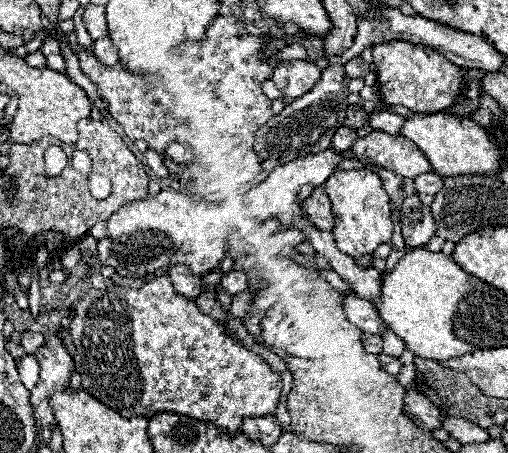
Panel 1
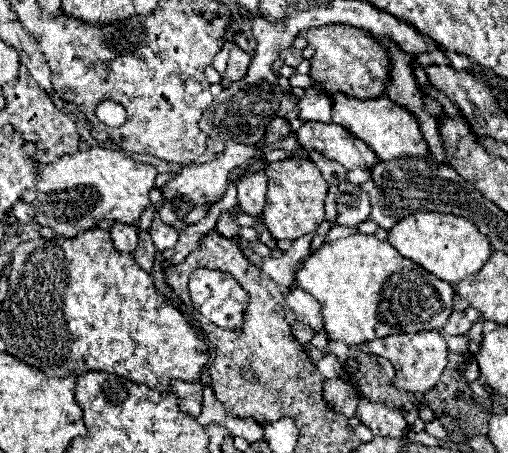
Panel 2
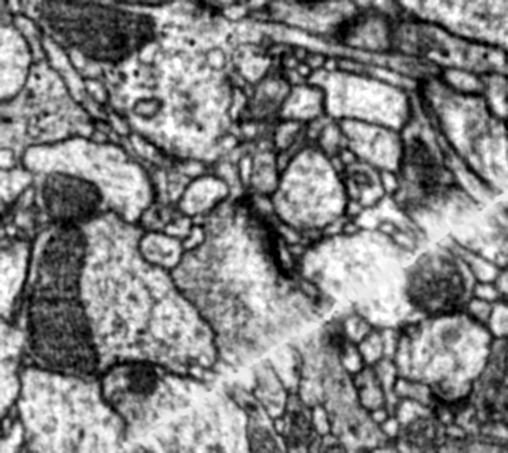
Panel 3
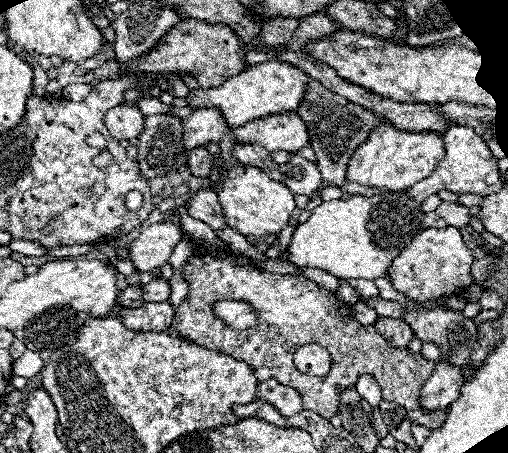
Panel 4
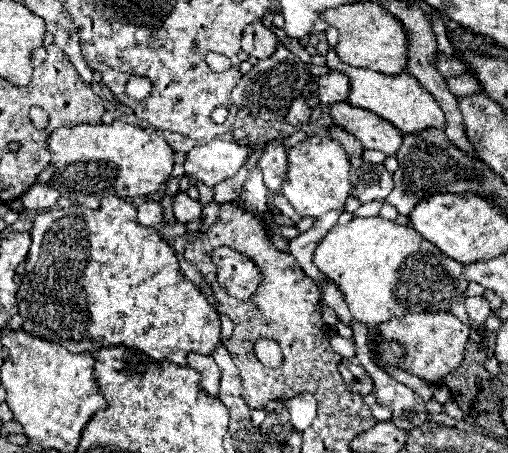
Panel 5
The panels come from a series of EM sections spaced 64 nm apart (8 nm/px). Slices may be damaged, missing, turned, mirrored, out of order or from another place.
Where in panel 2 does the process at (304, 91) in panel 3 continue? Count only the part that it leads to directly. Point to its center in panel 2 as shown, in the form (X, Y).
(316, 106)

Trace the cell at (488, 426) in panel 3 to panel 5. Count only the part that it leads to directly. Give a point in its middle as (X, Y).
(491, 422)

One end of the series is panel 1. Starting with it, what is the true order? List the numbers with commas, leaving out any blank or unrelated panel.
1, 2, 5, 4, 3

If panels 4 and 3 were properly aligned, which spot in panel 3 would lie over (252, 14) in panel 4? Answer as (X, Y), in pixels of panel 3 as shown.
(412, 37)

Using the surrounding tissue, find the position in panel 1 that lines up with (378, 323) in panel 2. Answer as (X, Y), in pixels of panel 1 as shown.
(452, 341)

